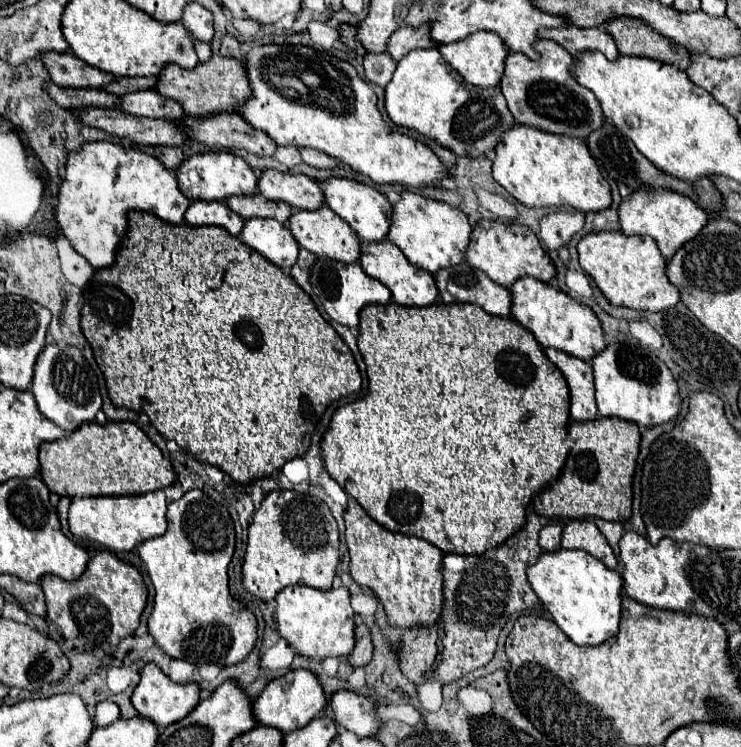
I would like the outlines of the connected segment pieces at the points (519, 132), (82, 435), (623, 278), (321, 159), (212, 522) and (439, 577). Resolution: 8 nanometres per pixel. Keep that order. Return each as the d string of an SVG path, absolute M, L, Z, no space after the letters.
M515 125L511 127L501 143L497 145L497 157L493 161L493 177L497 183L501 183L519 203L527 205L527 207L573 207L575 211L581 213L589 213L589 211L603 211L611 205L611 189L609 183L603 179L595 159L591 157L587 143L581 139L573 139L573 137L563 137L563 135L555 135L555 133L545 133L539 131L535 127L527 127L527 125Z
M133 421L83 423L69 435L39 445L41 479L59 497L143 495L175 481L173 465Z
M619 231L589 233L577 243L577 253L585 273L593 277L597 287L613 305L637 311L663 311L681 301L679 291L669 283L667 261L659 253L653 237L635 237Z
M299 149L301 153L301 159L303 163L311 165L311 167L317 167L317 169L335 169L337 167L337 161L321 151L315 151L315 149Z
M191 489L187 491L179 501L171 501L169 507L167 507L167 531L161 535L161 537L155 537L155 539L149 539L145 543L141 543L137 547L139 551L139 557L141 561L145 563L147 567L147 573L149 573L149 579L155 587L155 601L153 601L153 613L149 617L149 635L155 639L155 645L167 653L169 657L173 659L185 659L189 663L193 663L195 667L203 665L203 663L215 663L219 667L227 667L227 665L235 665L239 661L243 661L247 657L247 653L253 649L255 641L257 641L257 623L255 623L255 617L251 611L247 611L243 605L239 605L235 599L231 599L231 593L229 593L229 587L227 587L227 565L233 557L233 549L235 549L235 529L233 529L233 521L227 513L227 509L219 503L215 503L211 497L207 497L201 489Z
M351 501L347 503L345 509L345 541L347 541L347 549L349 549L349 575L353 577L353 581L361 587L367 587L375 593L375 597L381 601L385 615L387 615L387 623L391 627L403 627L403 629L419 629L419 627L433 627L439 623L439 617L443 613L443 557L445 553L441 549L437 549L435 545L431 545L425 539L419 537L411 537L411 535L401 535L401 533L393 533L385 527L381 527L379 523L375 523L359 503Z

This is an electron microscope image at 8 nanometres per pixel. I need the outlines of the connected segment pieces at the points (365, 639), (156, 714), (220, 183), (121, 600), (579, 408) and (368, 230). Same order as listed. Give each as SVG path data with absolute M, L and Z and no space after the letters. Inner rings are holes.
M359 623L355 627L355 647L347 657L347 661L351 667L365 667L371 661L371 653L373 653L373 643L371 643L369 629L367 625Z
M149 663L141 671L141 681L131 695L131 705L137 709L139 717L153 721L157 727L167 727L175 721L181 721L189 715L199 703L199 687L197 683L173 683L157 665Z
M227 151L203 153L203 155L193 155L193 157L185 159L179 167L177 179L179 179L179 189L191 201L197 201L197 199L201 199L201 201L225 201L227 197L233 197L233 195L251 197L257 193L257 183L259 183L259 179L255 177L255 173L247 165L247 161L233 155L233 153L227 153Z
M109 551L93 555L79 579L65 581L45 575L41 587L47 603L47 619L59 627L65 639L75 641L79 637L79 647L97 657L109 657L123 637L135 633L147 603L147 587L139 571Z
M545 349L545 355L561 369L571 393L571 419L593 421L599 417L595 409L595 385L591 377L591 363L567 355L557 349Z
M327 179L321 181L321 189L325 193L325 203L351 225L351 229L359 235L361 243L379 243L387 239L387 229L391 223L391 203L385 195L381 195L375 187L369 187L365 183L353 181L353 179Z

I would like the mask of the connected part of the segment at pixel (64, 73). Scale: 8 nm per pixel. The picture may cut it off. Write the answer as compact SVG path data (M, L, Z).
M45 53L43 63L49 69L51 81L55 85L59 85L59 87L65 87L65 89L103 89L103 85L109 85L109 81L115 79L115 75L103 73L103 71L83 63L73 53Z

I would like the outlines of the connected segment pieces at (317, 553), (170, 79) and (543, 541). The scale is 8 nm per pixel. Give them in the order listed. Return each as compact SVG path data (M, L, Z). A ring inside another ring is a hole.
M271 491L261 501L249 525L249 541L243 563L243 587L253 597L269 603L275 595L291 585L307 585L313 589L331 589L335 579L335 569L339 563L339 531L329 507L311 495L301 495L295 491Z
M215 53L207 63L199 63L193 71L179 69L177 65L167 65L167 69L163 69L163 73L159 75L157 91L179 101L187 115L203 119L223 111L235 113L235 109L239 109L239 105L247 101L251 87L247 85L247 69L243 59L229 59Z
M547 525L539 533L539 545L543 551L557 551L561 541L561 525Z

